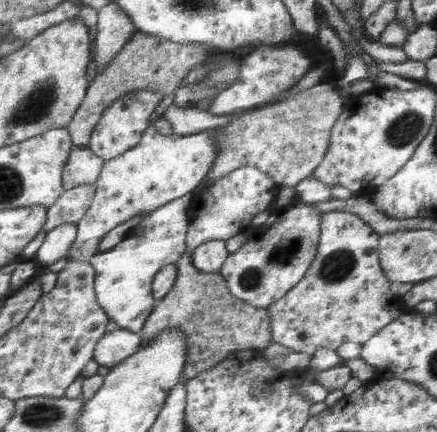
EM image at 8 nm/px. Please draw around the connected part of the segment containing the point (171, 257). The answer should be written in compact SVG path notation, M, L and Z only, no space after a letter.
M190 193L143 216L140 223L131 228L127 237L118 245L88 259L95 271L97 303L119 328L140 333L145 329L147 319L157 309L157 301L152 295L152 281L158 271L176 263L186 250L192 197Z

